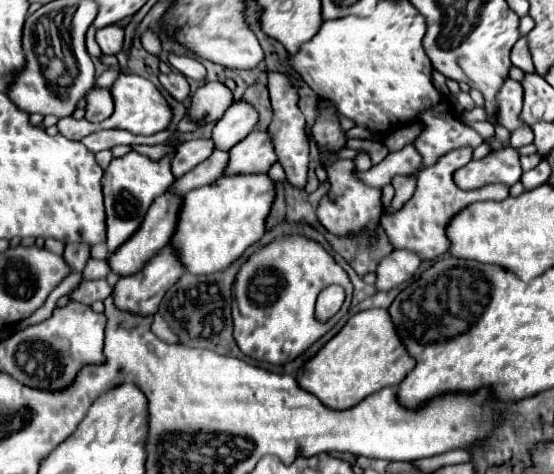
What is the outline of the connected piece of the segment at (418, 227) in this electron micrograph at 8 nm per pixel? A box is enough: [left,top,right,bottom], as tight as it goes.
[381,147,509,261]

